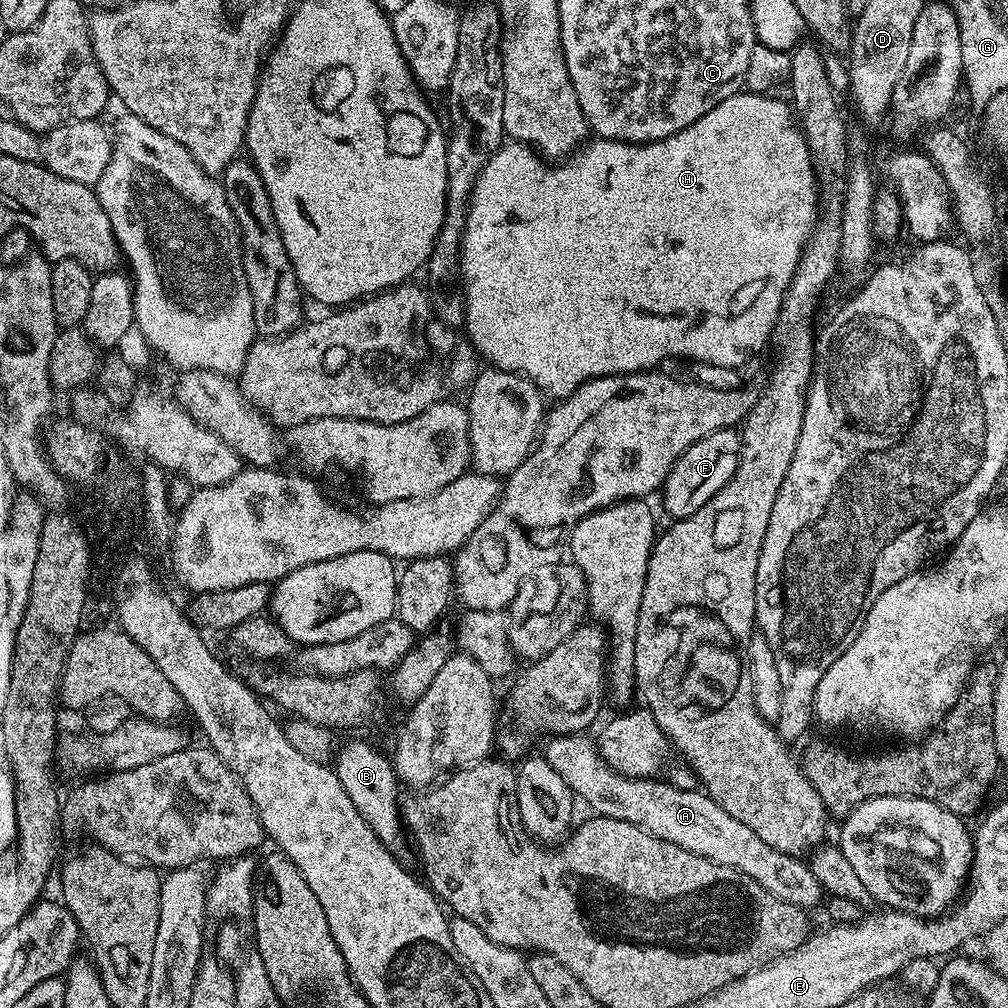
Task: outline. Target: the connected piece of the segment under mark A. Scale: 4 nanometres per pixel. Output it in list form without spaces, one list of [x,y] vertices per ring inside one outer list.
[[[581,733],[551,737],[547,741],[544,757],[567,782],[573,795],[579,799],[581,797],[595,815],[638,825],[663,841],[674,842],[684,850],[705,856],[720,865],[730,866],[754,878],[762,890],[770,890],[770,894],[774,894],[774,898],[782,898],[782,902],[790,902],[805,910],[813,910],[819,904],[821,907],[820,883],[801,857],[787,856],[784,852],[774,850],[774,846],[766,846],[766,842],[762,842],[762,838],[758,838],[750,826],[731,817],[699,789],[678,788],[658,778],[638,779],[614,771],[601,758],[595,741],[589,738],[589,735]]]

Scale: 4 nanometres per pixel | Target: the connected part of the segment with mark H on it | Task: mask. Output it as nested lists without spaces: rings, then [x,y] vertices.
[[[741,90],[718,102],[714,110],[702,114],[698,122],[686,126],[679,136],[649,144],[592,138],[559,166],[545,162],[527,144],[501,144],[478,174],[478,182],[468,203],[464,246],[460,253],[464,327],[466,335],[472,339],[469,340],[471,347],[483,359],[485,356],[491,367],[525,376],[545,397],[553,396],[556,402],[574,395],[587,380],[646,372],[671,356],[685,356],[688,360],[713,364],[716,368],[736,368],[746,363],[764,343],[768,344],[773,339],[773,328],[784,295],[811,238],[821,207],[818,177],[812,169],[813,153],[808,150],[793,109],[785,101],[784,105],[772,98],[768,94]]]

